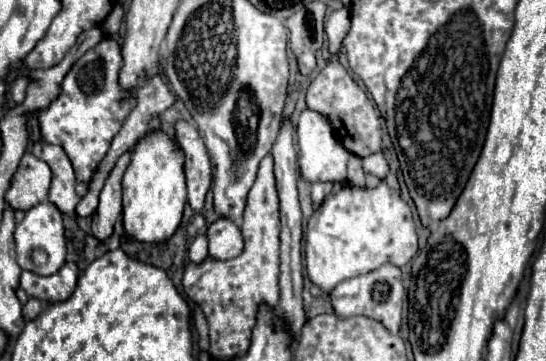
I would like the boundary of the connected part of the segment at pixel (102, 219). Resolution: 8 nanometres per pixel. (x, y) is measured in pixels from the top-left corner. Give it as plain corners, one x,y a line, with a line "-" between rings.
131,152
119,156
115,168
107,176
105,186
101,190
99,208
93,216
93,234
99,240
105,240
113,232
113,226
121,214
121,180
129,162
131,162

